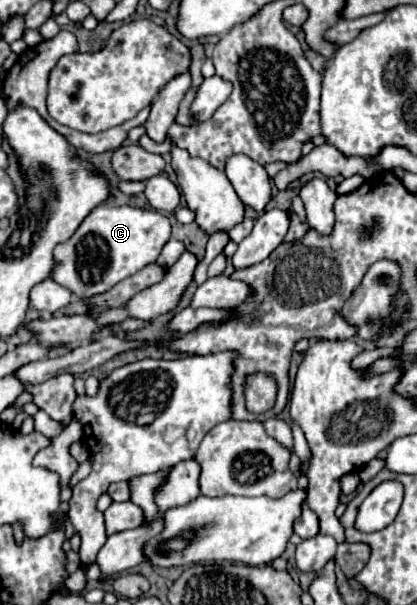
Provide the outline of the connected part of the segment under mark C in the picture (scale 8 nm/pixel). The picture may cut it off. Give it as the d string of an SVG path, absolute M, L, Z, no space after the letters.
M100 204L84 218L72 238L54 248L56 266L50 278L68 288L76 298L86 300L108 292L124 278L136 274L148 264L154 264L168 240L170 222L164 214L134 206Z

